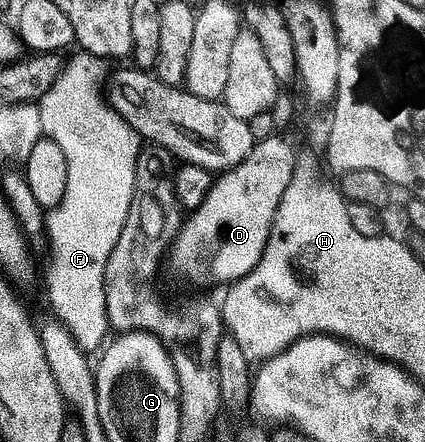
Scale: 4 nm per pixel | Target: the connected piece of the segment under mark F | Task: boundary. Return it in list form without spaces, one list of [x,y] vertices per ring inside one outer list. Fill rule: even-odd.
[[[80,53],[77,59],[67,60],[56,83],[38,100],[44,134],[59,145],[66,156],[66,165],[70,165],[66,197],[62,197],[62,205],[46,215],[46,243],[52,246],[52,260],[48,263],[48,299],[56,310],[55,318],[68,328],[85,353],[99,352],[110,335],[104,284],[106,261],[110,261],[110,253],[114,253],[114,245],[118,245],[118,237],[122,237],[122,225],[126,225],[126,217],[134,201],[136,166],[142,150],[140,136],[102,94],[104,67],[105,60]]]

